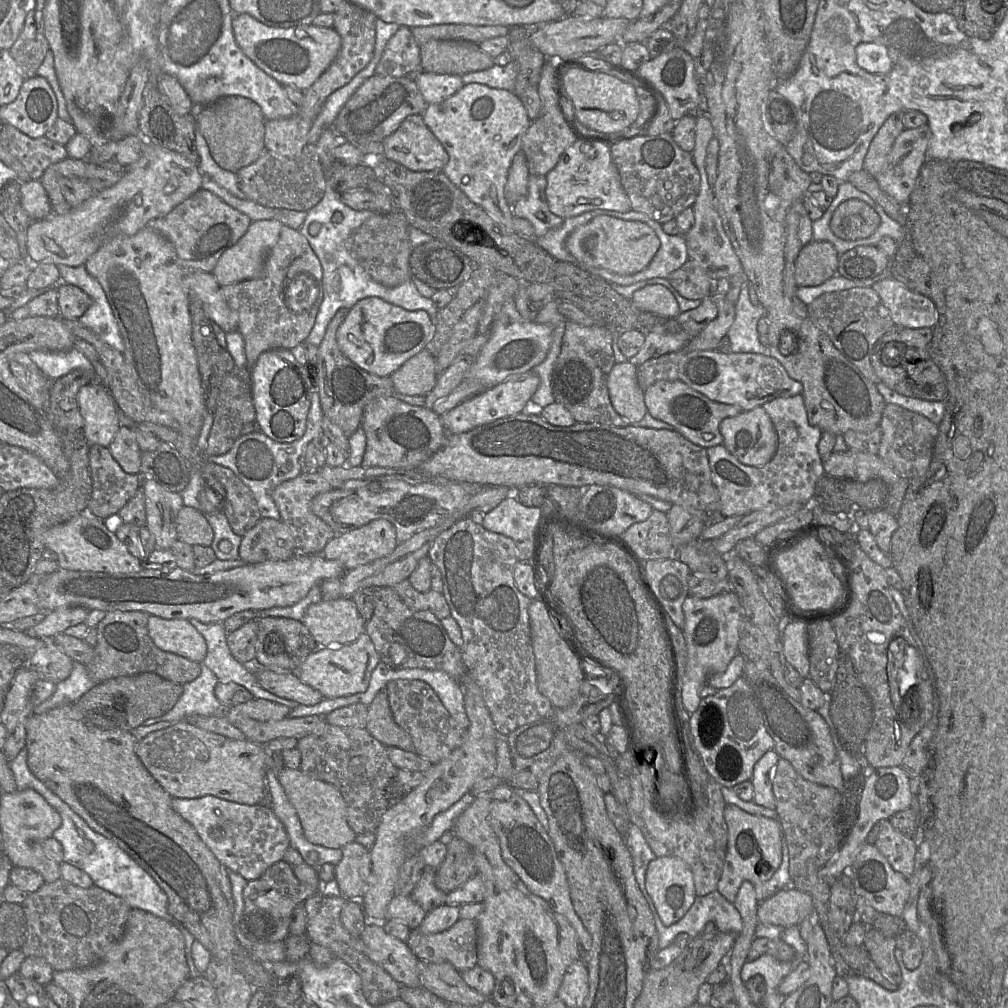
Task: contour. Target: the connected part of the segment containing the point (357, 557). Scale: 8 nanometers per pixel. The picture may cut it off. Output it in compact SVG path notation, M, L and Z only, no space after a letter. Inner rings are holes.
M378 519L336 535L326 544L321 555L339 561L348 571L391 554L397 545L394 525Z

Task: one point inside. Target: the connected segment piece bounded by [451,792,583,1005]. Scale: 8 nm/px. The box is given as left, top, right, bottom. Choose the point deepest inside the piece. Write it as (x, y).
(520, 937)

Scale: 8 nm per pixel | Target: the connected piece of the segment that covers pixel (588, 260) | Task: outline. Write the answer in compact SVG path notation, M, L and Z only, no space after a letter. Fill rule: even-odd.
M599 215L570 233L565 246L583 264L619 275L633 275L649 265L660 248L660 240L655 231L643 222Z

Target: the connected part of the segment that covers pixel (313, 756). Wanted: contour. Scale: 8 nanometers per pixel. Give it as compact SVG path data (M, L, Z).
M326 721L323 726L298 739L297 748L301 753L300 770L313 778L334 785L340 791L347 808L348 824L356 836L375 832L390 806L386 786L398 773L398 768L388 757L387 746L373 737L366 728L339 727Z

